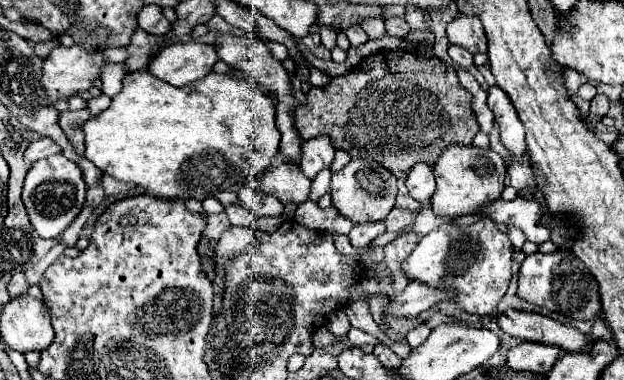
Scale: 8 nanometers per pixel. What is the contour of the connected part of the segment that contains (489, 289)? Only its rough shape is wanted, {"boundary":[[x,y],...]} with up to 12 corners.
{"boundary":[[492,219],[444,223],[402,269],[452,287],[458,307],[492,315],[512,245]]}

